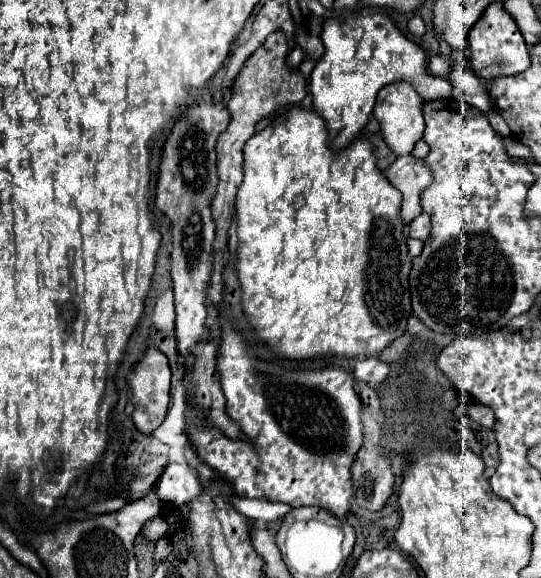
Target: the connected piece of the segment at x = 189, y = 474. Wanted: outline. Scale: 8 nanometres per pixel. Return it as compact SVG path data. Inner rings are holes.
M171 463L165 467L161 479L157 481L157 497L169 507L189 503L203 493L203 483L195 467L189 463Z

